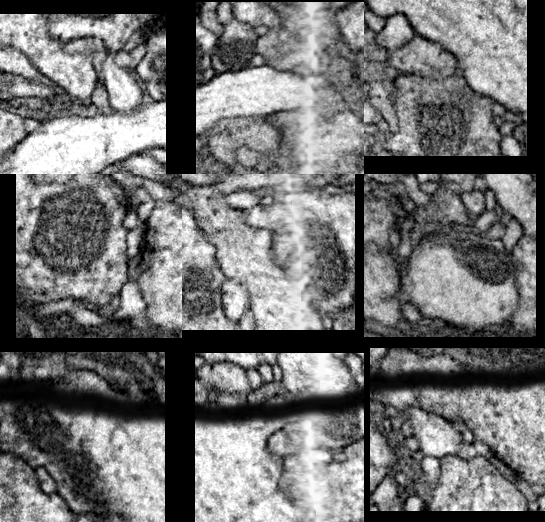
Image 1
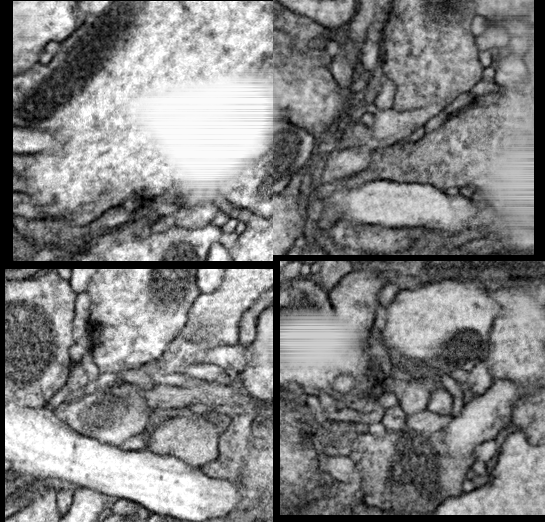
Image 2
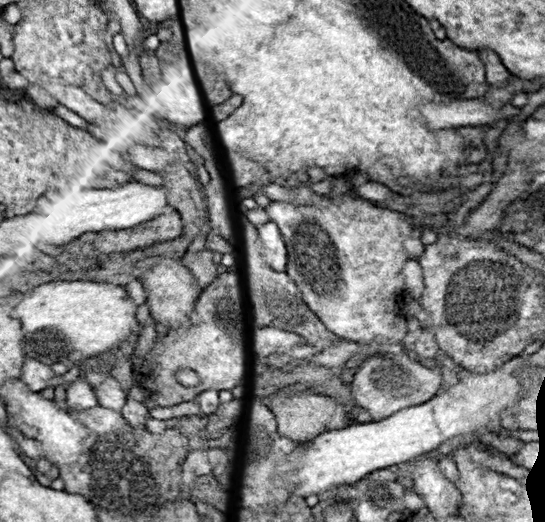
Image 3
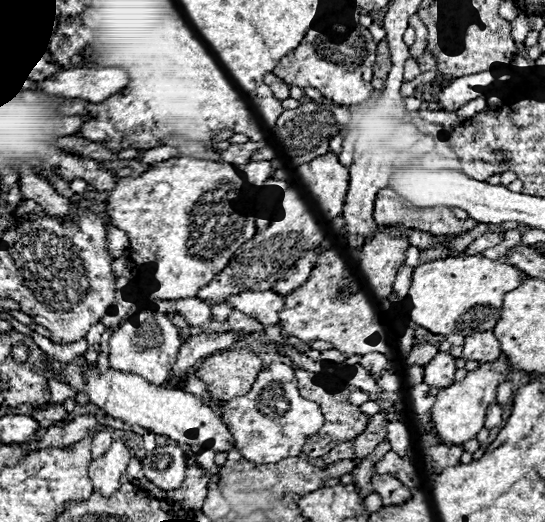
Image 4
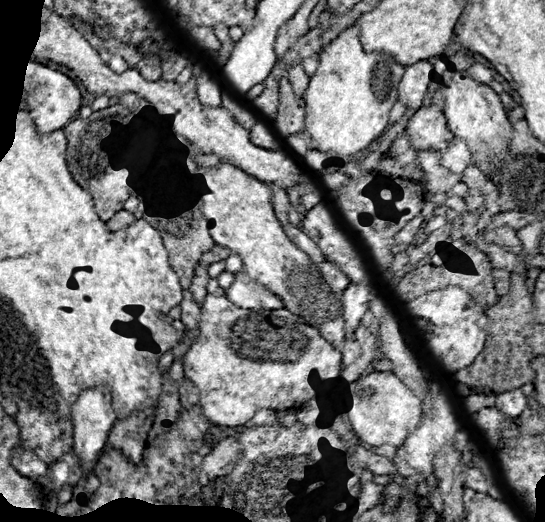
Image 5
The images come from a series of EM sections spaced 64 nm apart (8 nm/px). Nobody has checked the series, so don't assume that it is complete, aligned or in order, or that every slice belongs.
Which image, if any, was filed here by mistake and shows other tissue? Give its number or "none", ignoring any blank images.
none

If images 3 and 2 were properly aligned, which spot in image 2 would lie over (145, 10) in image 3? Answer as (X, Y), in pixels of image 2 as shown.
(340, 16)

